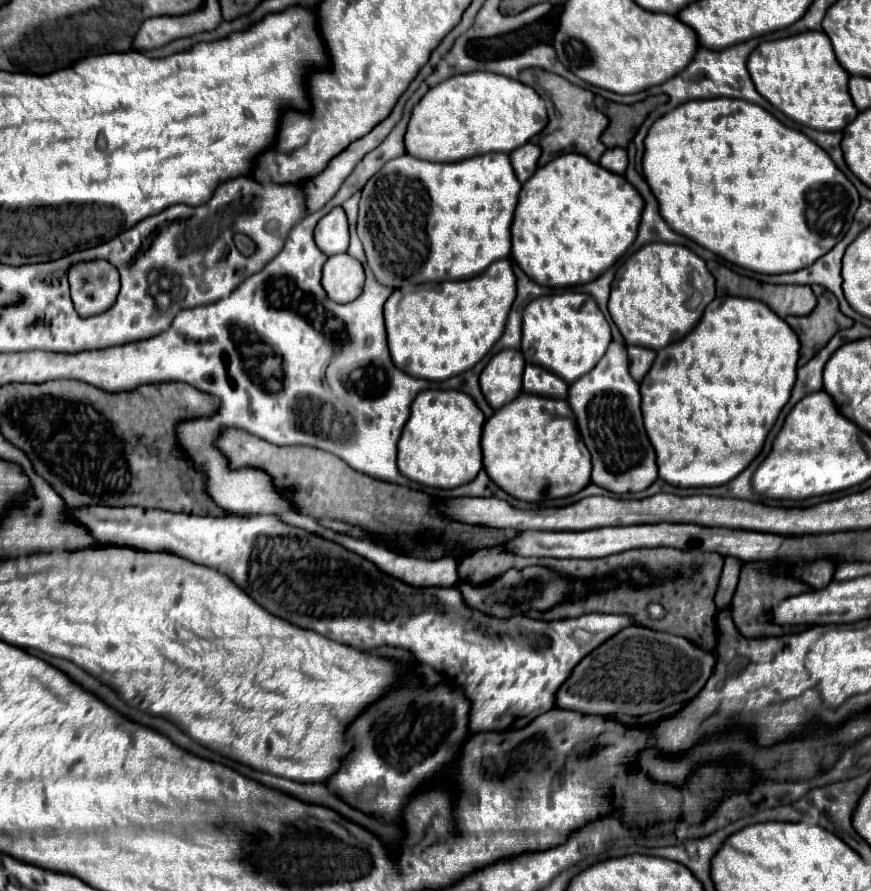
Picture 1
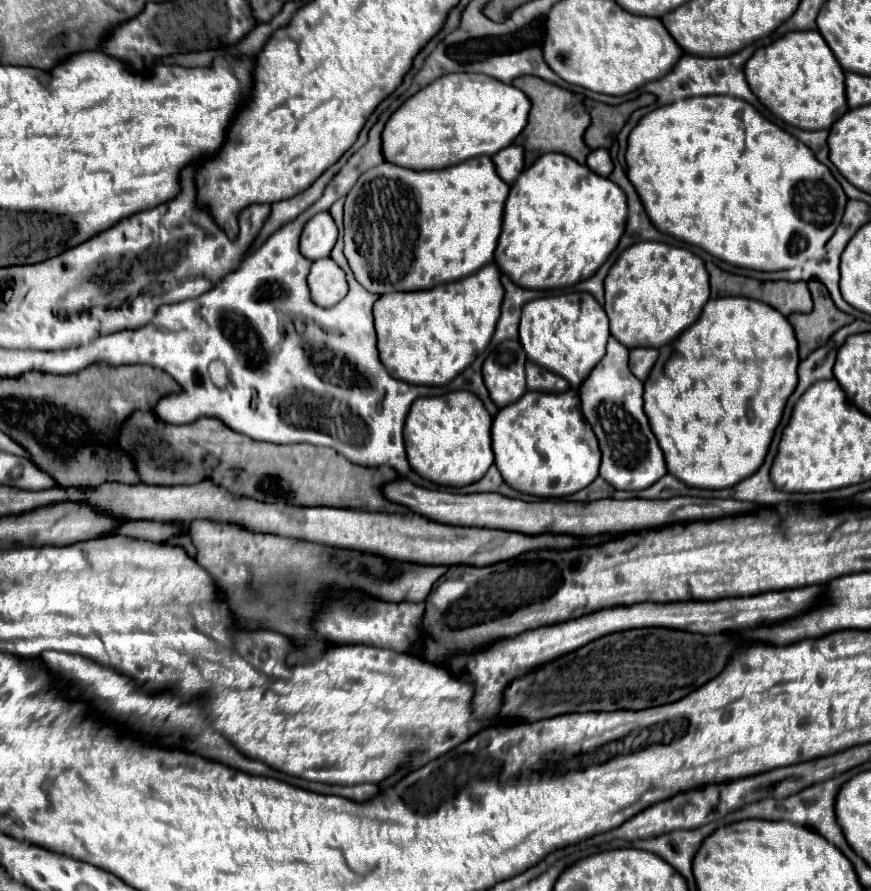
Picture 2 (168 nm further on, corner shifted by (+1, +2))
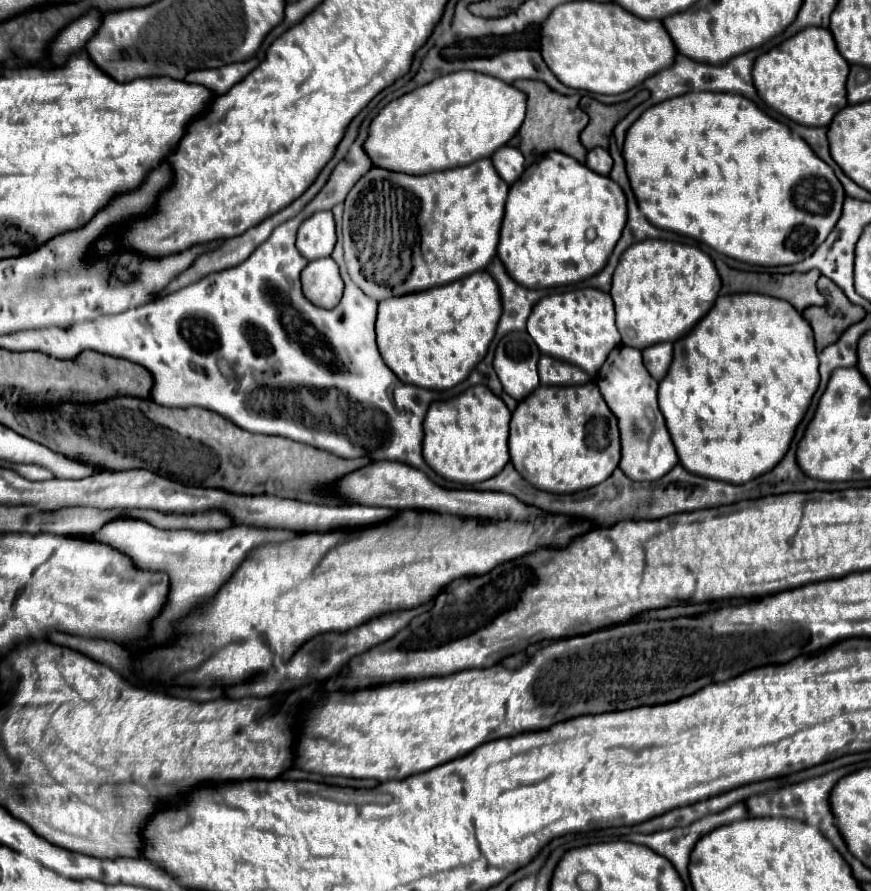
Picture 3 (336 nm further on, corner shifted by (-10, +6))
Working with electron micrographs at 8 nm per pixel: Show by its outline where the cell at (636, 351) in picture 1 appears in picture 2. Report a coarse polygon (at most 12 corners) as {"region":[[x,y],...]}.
{"region":[[632,348],[632,374],[642,382],[658,358],[656,348]]}

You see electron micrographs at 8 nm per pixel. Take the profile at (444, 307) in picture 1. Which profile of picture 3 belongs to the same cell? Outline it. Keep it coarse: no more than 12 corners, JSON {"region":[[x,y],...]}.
{"region":[[483,270],[379,302],[403,384],[449,390],[485,358],[499,290]]}

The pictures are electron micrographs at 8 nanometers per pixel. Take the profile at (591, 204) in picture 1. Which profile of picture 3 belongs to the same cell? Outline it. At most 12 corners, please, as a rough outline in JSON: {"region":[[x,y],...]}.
{"region":[[563,152],[509,188],[497,256],[525,288],[581,282],[623,190]]}

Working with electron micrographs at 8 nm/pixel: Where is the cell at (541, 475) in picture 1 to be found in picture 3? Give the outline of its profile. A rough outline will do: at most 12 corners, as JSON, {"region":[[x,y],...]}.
{"region":[[595,382],[539,386],[509,454],[535,488],[571,494],[621,460]]}

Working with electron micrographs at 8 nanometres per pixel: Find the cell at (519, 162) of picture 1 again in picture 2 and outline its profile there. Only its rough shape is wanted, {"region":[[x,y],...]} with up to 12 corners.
{"region":[[512,144],[492,160],[500,178],[514,184],[524,170],[524,146]]}

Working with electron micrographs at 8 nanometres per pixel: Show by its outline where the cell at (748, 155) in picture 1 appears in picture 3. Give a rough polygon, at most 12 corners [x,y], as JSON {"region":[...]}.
{"region":[[739,94],[647,108],[623,160],[653,226],[805,260],[845,200]]}

